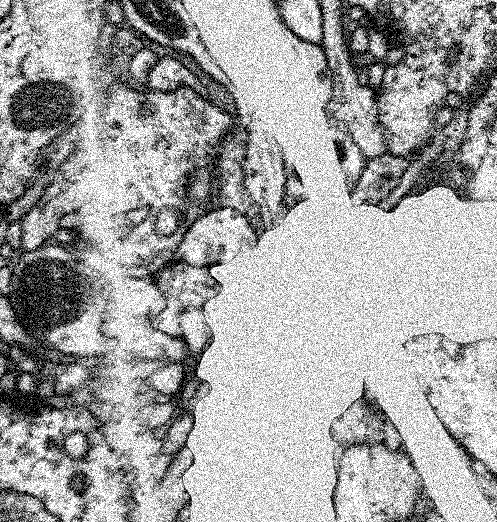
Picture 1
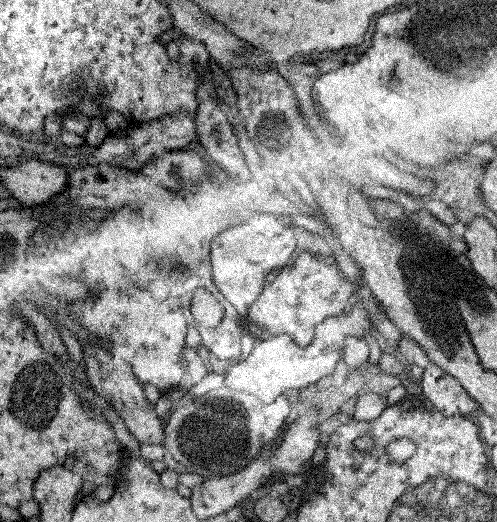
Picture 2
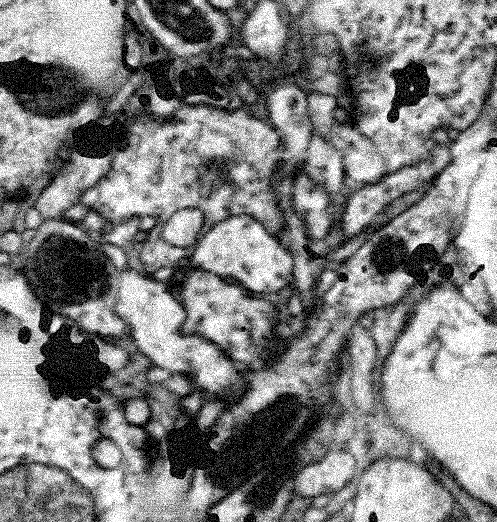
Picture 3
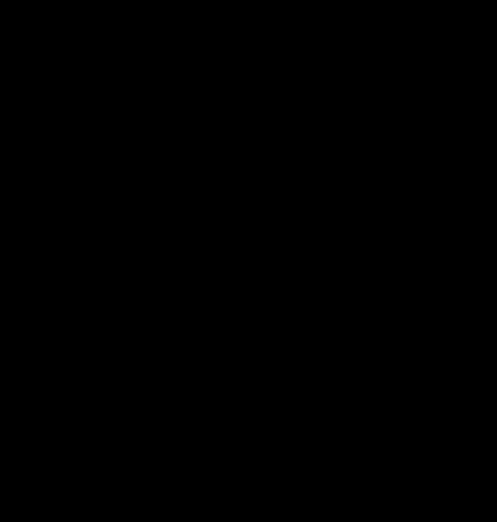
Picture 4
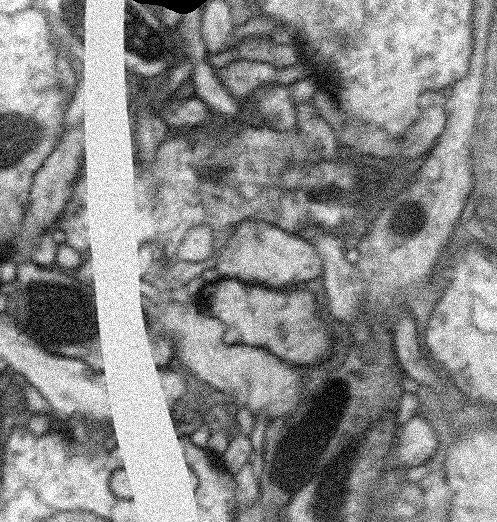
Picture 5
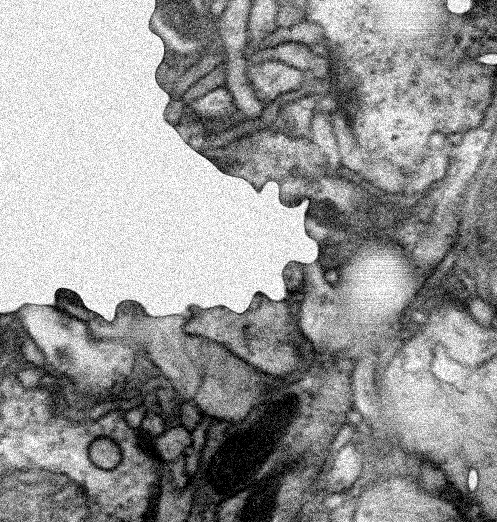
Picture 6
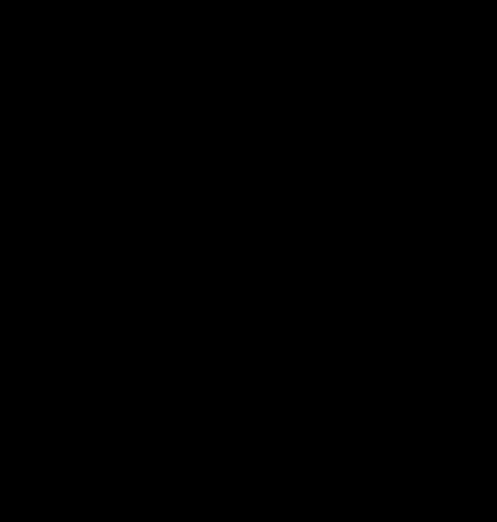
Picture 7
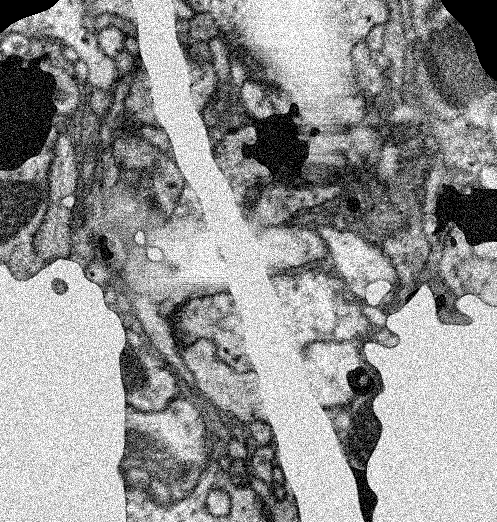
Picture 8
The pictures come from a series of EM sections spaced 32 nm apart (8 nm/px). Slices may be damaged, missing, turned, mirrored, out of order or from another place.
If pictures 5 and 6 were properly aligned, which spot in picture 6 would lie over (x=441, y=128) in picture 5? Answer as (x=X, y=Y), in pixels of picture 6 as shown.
(x=441, y=172)

